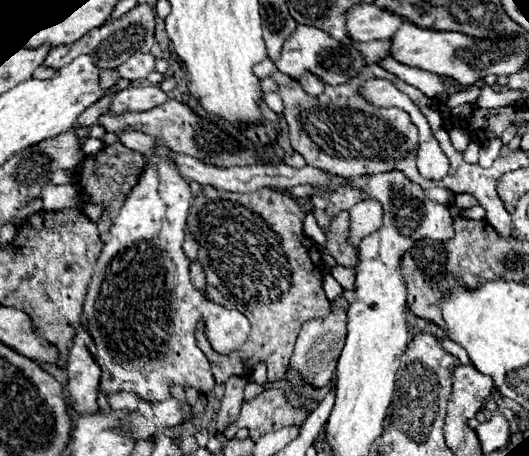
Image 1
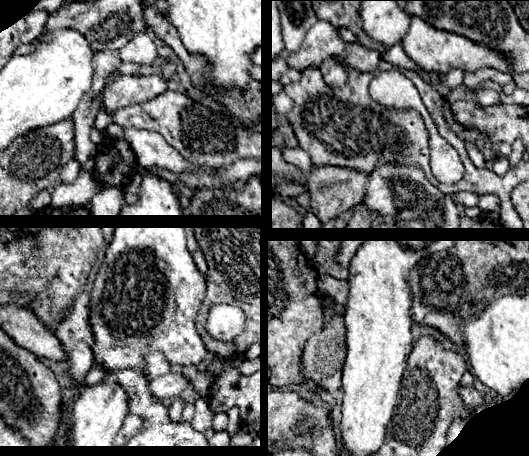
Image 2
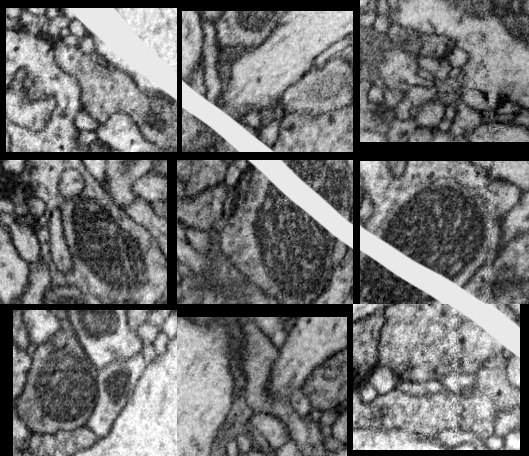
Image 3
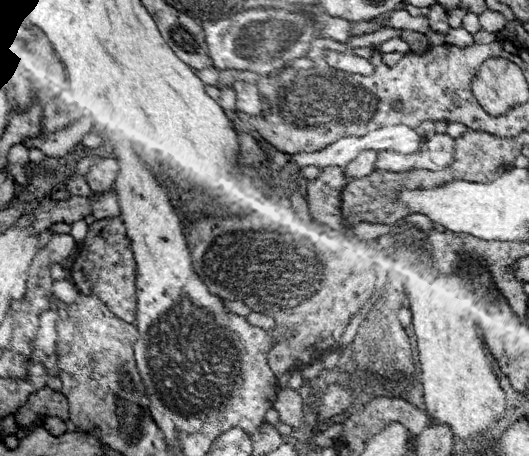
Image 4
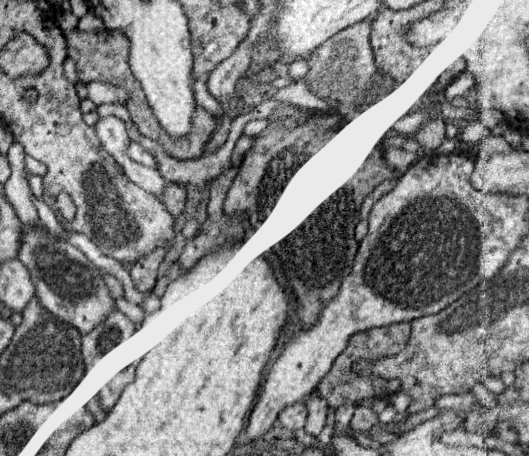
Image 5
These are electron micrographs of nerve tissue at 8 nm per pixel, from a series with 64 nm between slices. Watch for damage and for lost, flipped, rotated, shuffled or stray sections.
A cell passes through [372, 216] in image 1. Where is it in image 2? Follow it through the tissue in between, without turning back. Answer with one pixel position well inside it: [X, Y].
[358, 223]

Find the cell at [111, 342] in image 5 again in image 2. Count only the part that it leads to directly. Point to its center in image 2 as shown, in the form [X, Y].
[297, 17]

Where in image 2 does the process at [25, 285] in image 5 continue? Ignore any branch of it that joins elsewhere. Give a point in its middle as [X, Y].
[382, 21]

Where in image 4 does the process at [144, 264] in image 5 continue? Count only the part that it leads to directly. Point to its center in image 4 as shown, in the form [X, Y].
[248, 103]

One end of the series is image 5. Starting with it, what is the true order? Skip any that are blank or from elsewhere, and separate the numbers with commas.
5, 4, 3, 1, 2

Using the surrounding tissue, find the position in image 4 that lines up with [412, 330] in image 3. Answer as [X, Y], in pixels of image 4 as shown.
[109, 341]

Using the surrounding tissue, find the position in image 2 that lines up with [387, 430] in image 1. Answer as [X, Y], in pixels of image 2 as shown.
[392, 442]

